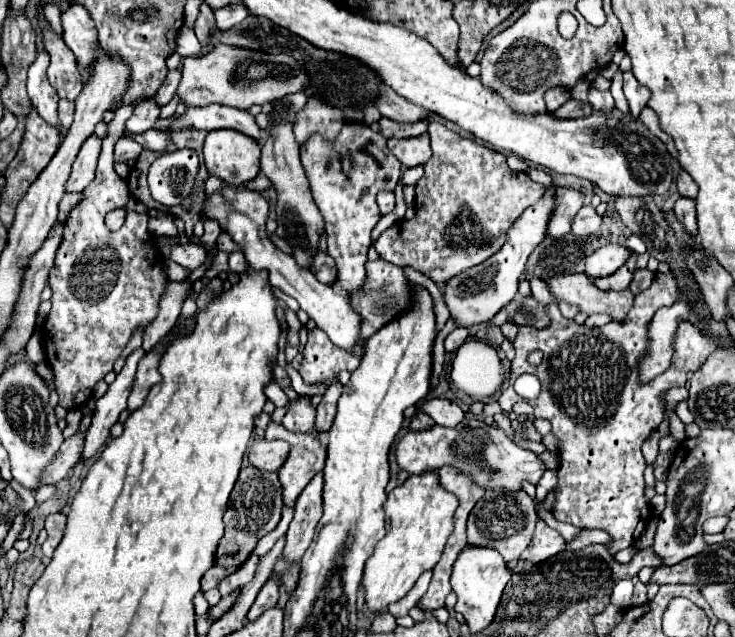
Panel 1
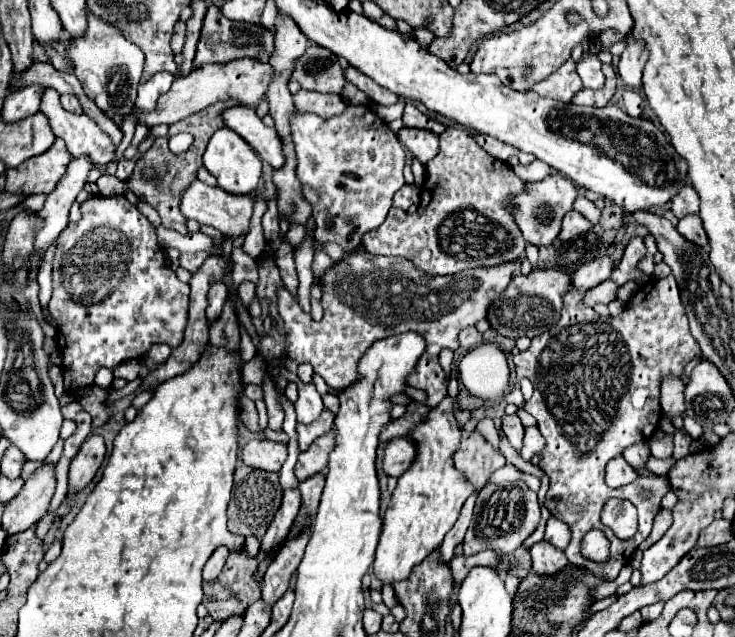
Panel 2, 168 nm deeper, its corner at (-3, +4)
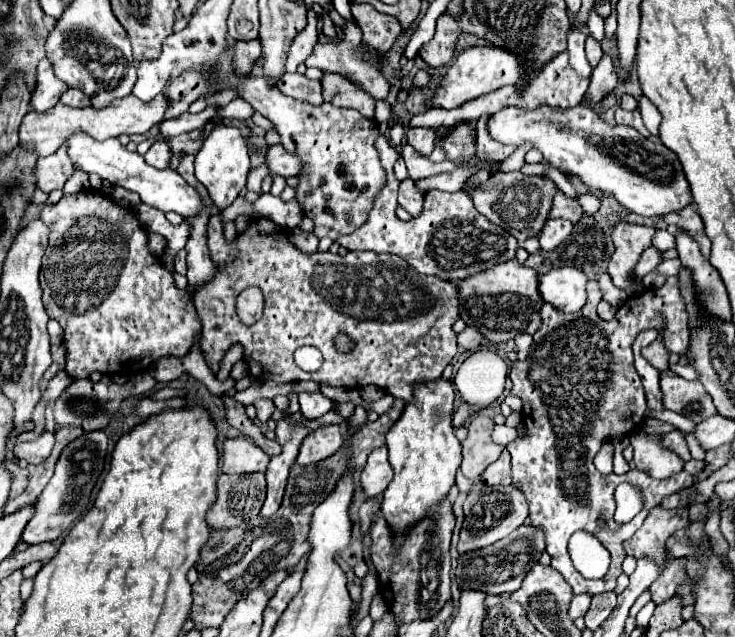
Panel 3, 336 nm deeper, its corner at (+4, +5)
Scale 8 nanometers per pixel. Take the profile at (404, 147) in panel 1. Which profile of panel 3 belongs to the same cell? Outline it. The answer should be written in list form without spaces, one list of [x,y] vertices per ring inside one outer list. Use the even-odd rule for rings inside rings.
[[[411,127],[405,137],[407,143],[413,145],[421,155],[431,155],[435,147],[435,131],[431,127]]]

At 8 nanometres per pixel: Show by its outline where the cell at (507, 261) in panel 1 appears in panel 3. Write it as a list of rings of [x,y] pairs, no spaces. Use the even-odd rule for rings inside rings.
[[[213,213],[209,219],[207,247],[211,249],[211,259],[221,267],[221,275],[213,281],[213,285],[203,285],[203,289],[199,289],[199,297],[195,297],[195,309],[203,323],[201,349],[213,373],[219,371],[223,353],[233,343],[241,343],[245,347],[243,359],[249,365],[249,373],[259,381],[273,379],[275,383],[293,383],[313,379],[331,387],[347,389],[359,389],[373,383],[393,397],[411,403],[413,389],[417,385],[431,383],[441,377],[443,369],[457,353],[457,333],[453,331],[453,323],[459,319],[459,297],[455,283],[421,275],[411,265],[407,265],[407,261],[395,255],[379,255],[373,251],[351,251],[347,255],[333,255],[327,251],[307,255],[279,233],[281,227],[273,225],[273,221],[255,219],[249,221],[247,229],[233,243],[227,243],[219,213]],[[249,285],[261,287],[265,295],[265,313],[255,325],[245,327],[235,313],[235,299]],[[217,301],[221,301],[225,307],[223,317],[217,317]],[[341,333],[353,341],[353,349],[347,353],[341,353],[335,347],[335,339]],[[301,345],[313,345],[321,349],[323,367],[319,371],[307,373],[295,365],[293,353]]]

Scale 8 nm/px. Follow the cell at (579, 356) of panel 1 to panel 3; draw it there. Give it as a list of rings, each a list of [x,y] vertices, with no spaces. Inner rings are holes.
[[[669,277],[665,281],[665,285],[661,285],[661,287],[647,287],[641,293],[631,295],[619,307],[613,321],[599,319],[599,315],[595,313],[595,299],[593,297],[595,297],[595,293],[589,293],[585,309],[581,309],[573,315],[565,315],[563,311],[555,309],[549,303],[543,305],[543,309],[541,309],[543,325],[533,335],[533,345],[531,345],[527,361],[515,361],[511,365],[511,371],[509,371],[509,377],[513,381],[511,395],[515,395],[523,401],[521,413],[523,413],[523,423],[525,423],[529,433],[523,439],[511,441],[507,445],[507,451],[511,453],[513,483],[525,491],[525,497],[529,501],[531,523],[545,533],[545,545],[547,545],[547,553],[551,555],[551,567],[555,567],[565,577],[565,581],[573,587],[575,593],[597,595],[597,593],[613,591],[617,577],[623,573],[621,563],[625,559],[625,551],[623,551],[621,543],[633,537],[633,533],[643,525],[649,510],[661,503],[661,499],[692,486],[693,476],[681,471],[671,479],[663,481],[653,479],[638,469],[629,470],[623,475],[611,473],[604,476],[593,465],[593,459],[605,441],[631,435],[643,427],[647,403],[641,379],[635,370],[635,365],[633,365],[633,353],[631,353],[631,345],[633,345],[637,335],[645,329],[657,329],[663,333],[663,345],[669,353],[681,355],[687,349],[687,311],[685,311],[681,293],[679,293],[677,277]],[[629,481],[638,482],[643,491],[645,505],[635,516],[635,519],[631,519],[629,523],[613,523],[615,521],[613,519],[613,513],[615,513],[613,491],[619,483]],[[599,515],[605,515],[605,519],[607,519],[605,529],[597,525]],[[611,527],[617,531],[615,537],[609,533]],[[577,529],[587,529],[589,533],[593,533],[611,553],[611,567],[609,567],[607,575],[599,581],[589,583],[589,579],[583,579],[583,575],[579,571],[575,571],[573,563],[569,561],[567,541],[569,541],[571,533]]]

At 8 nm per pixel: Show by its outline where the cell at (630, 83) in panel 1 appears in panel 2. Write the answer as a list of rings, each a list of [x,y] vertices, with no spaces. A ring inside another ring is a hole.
[[[628,34],[626,48],[620,54],[620,64],[618,64],[618,74],[622,76],[624,86],[634,90],[642,86],[644,64],[646,64],[646,48],[632,34]]]

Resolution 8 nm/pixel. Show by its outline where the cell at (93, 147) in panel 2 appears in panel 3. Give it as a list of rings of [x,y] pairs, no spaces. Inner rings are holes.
[[[79,131],[73,133],[71,137],[67,137],[67,153],[71,157],[71,161],[75,163],[75,167],[83,169],[85,173],[97,173],[103,181],[111,183],[113,187],[125,187],[129,191],[139,193],[141,201],[163,211],[163,213],[179,213],[185,219],[197,217],[203,211],[203,199],[197,193],[195,187],[191,187],[177,171],[173,169],[155,169],[151,165],[145,163],[145,159],[139,153],[131,153],[127,151],[119,139],[107,139],[107,141],[97,141],[91,135]]]

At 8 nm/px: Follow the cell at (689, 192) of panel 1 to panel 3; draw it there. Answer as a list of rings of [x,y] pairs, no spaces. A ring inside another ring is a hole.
[[[687,205],[685,209],[679,209],[679,211],[675,211],[675,213],[663,215],[663,221],[665,221],[667,225],[677,225],[677,227],[687,229],[687,231],[691,231],[691,233],[703,229],[703,221],[701,221],[701,217],[697,215],[697,211],[695,211],[693,205]]]

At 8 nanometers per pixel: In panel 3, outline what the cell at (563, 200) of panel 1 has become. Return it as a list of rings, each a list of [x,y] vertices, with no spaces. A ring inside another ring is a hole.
[[[521,171],[511,173],[495,173],[487,185],[481,185],[471,191],[471,199],[481,215],[485,215],[491,223],[507,229],[519,243],[529,237],[537,237],[549,219],[549,211],[553,207],[553,197],[557,193],[557,185],[545,175],[523,175]]]

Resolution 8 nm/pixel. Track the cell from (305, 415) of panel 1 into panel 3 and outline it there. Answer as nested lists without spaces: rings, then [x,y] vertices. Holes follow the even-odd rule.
[[[299,393],[299,405],[301,405],[299,409],[301,417],[305,421],[311,421],[323,417],[333,407],[333,401],[321,393]]]

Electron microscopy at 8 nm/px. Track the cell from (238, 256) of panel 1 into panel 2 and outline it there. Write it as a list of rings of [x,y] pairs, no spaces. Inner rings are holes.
[[[256,190],[254,196],[258,198],[258,202],[254,204],[253,216],[250,223],[250,231],[246,235],[242,249],[245,253],[253,258],[258,258],[262,255],[266,246],[266,240],[264,238],[262,228],[262,217],[266,212],[266,196],[264,192]]]

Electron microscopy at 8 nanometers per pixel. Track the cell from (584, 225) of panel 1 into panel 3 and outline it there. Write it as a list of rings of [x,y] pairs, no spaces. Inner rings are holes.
[[[549,219],[547,225],[543,227],[541,235],[539,235],[539,243],[541,243],[541,249],[545,251],[551,251],[555,249],[559,243],[563,243],[573,231],[573,223],[571,221],[565,221],[565,219]]]

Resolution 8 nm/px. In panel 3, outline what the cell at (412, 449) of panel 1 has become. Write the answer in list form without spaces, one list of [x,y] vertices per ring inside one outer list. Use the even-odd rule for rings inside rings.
[[[379,447],[369,455],[367,465],[363,467],[361,485],[369,497],[375,497],[385,491],[389,481],[391,481],[391,465],[387,461],[387,449]]]

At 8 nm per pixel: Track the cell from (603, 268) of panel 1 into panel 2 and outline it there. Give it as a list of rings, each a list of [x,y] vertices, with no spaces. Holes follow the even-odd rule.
[[[608,256],[596,258],[588,264],[582,264],[580,268],[576,268],[576,272],[570,274],[572,288],[590,290],[590,288],[598,286],[600,282],[604,282],[606,278],[610,278],[610,272],[612,272],[612,260]]]

